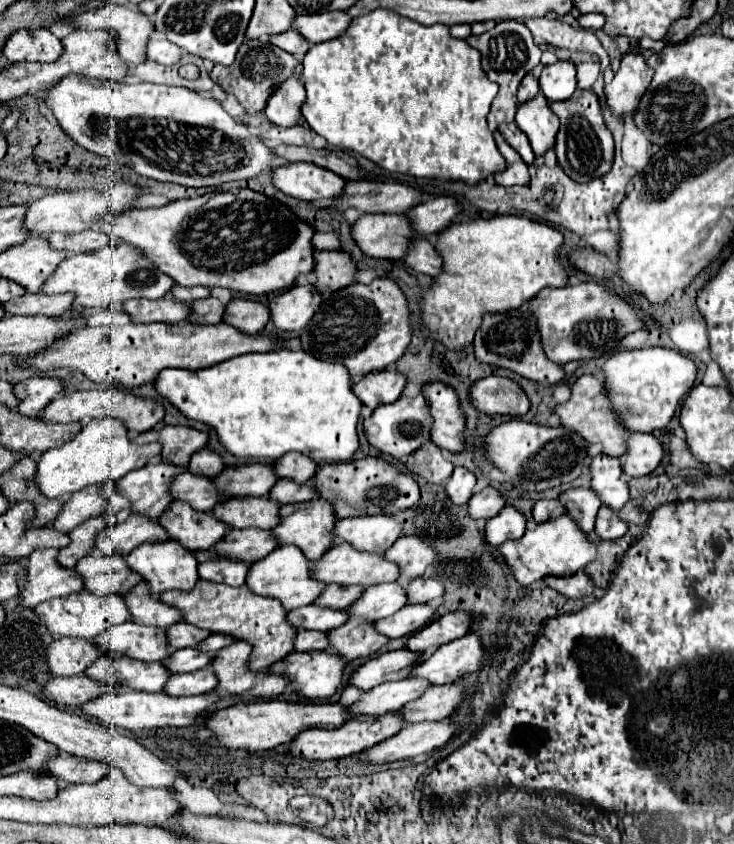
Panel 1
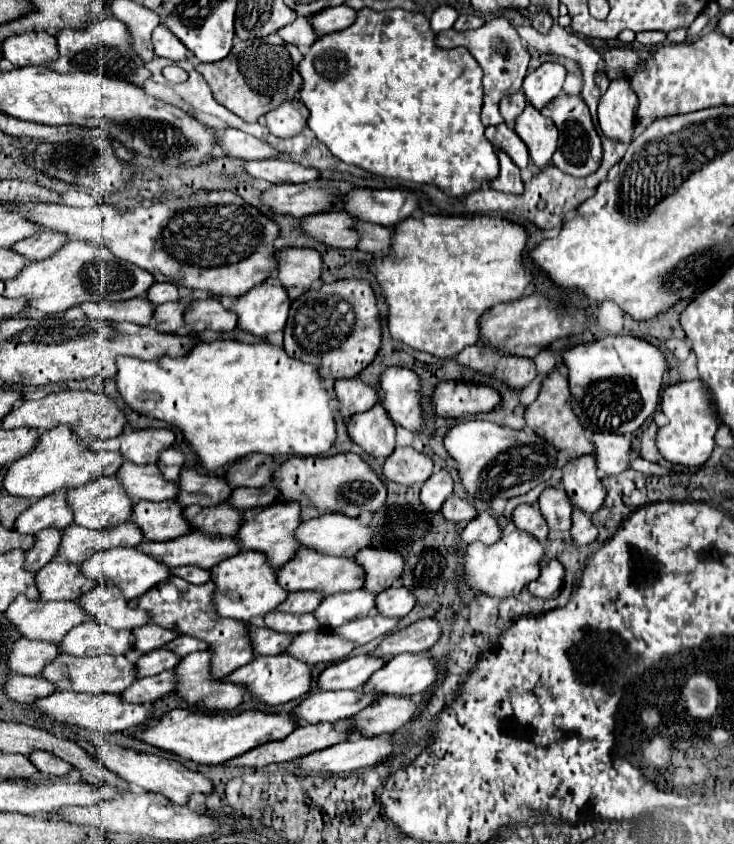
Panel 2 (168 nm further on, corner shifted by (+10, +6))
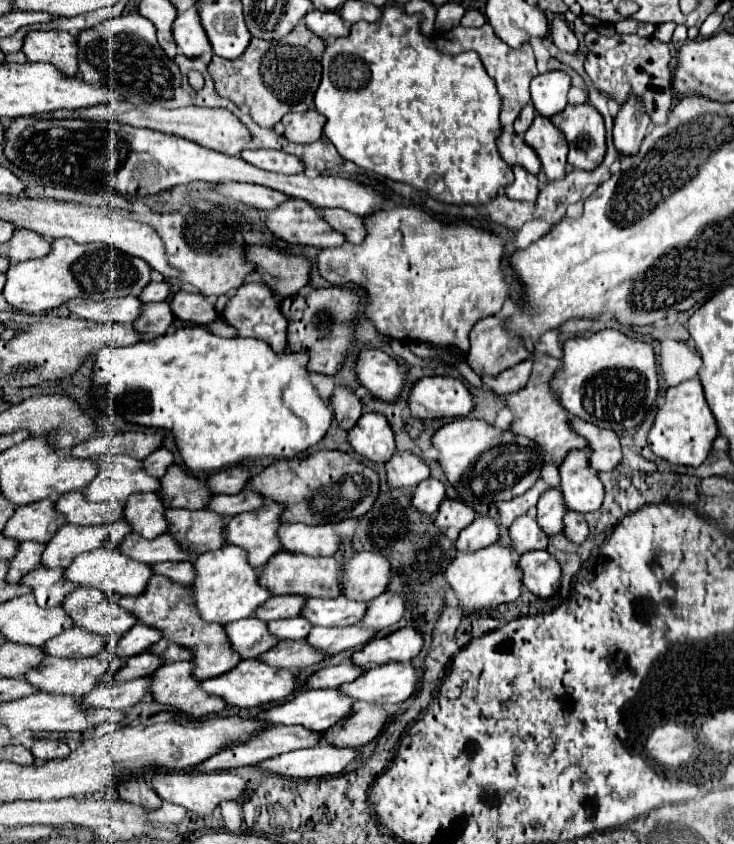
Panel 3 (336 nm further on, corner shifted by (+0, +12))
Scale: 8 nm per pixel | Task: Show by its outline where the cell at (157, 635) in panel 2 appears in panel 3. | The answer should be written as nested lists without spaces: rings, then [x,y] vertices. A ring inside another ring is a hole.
[[[137,622],[125,636],[117,640],[111,640],[105,650],[109,654],[119,654],[119,658],[131,658],[135,654],[145,652],[147,648],[151,648],[155,642],[159,642],[163,638],[163,634],[159,630],[155,630],[153,626],[145,626],[143,622]]]

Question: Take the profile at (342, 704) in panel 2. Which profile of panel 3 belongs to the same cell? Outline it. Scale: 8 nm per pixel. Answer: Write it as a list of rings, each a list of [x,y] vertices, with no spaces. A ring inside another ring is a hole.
[[[337,688],[329,690],[305,690],[297,692],[293,700],[269,708],[263,720],[269,724],[301,724],[309,730],[323,732],[335,726],[339,720],[347,718],[353,712],[355,700],[339,692]]]

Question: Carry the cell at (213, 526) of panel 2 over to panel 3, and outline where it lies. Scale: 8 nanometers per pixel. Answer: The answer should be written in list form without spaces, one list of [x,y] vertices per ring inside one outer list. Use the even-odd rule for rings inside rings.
[[[169,508],[167,520],[171,522],[169,532],[193,554],[223,548],[225,542],[225,518],[209,508],[185,510]]]

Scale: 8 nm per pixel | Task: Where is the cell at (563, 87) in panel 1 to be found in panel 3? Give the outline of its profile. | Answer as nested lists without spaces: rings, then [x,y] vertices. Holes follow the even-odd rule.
[[[553,70],[539,74],[531,80],[531,102],[535,110],[549,118],[567,106],[567,90],[571,86],[571,78],[565,72]]]

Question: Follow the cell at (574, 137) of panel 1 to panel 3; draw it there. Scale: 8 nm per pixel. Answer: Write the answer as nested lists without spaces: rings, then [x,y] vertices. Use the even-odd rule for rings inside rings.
[[[589,102],[567,104],[565,110],[555,114],[551,122],[565,134],[569,142],[567,162],[573,168],[595,170],[607,152],[603,116]]]

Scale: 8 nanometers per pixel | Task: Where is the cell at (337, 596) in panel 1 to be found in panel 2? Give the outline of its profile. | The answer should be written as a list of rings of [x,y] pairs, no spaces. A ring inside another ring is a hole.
[[[293,592],[285,598],[285,604],[281,604],[281,608],[275,608],[275,610],[307,614],[307,612],[313,612],[313,608],[317,608],[321,600],[323,600],[321,592]]]

